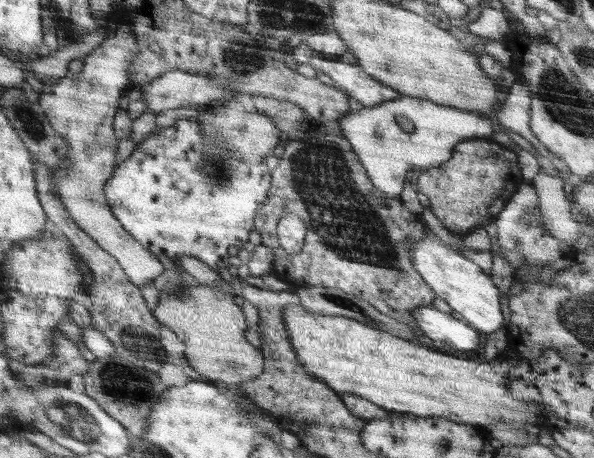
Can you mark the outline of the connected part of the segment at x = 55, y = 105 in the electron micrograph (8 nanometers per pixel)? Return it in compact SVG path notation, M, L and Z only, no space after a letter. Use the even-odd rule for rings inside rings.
M117 27L113 32L108 33L104 43L95 48L84 61L84 70L75 75L70 74L62 66L54 66L52 57L54 51L45 44L41 47L41 58L46 59L49 64L49 72L44 81L42 92L39 95L40 105L43 107L44 115L47 117L51 127L67 142L68 152L66 164L52 169L53 186L55 186L56 196L65 206L69 217L83 230L99 247L110 253L123 268L125 275L139 289L147 282L152 282L161 276L166 266L162 264L163 259L149 249L145 249L126 229L123 229L121 222L114 216L110 209L110 204L106 198L106 183L113 175L115 169L115 149L119 147L119 140L113 125L113 117L119 107L121 93L125 85L129 83L127 71L129 65L135 61L139 46L135 42L134 33L125 27Z

